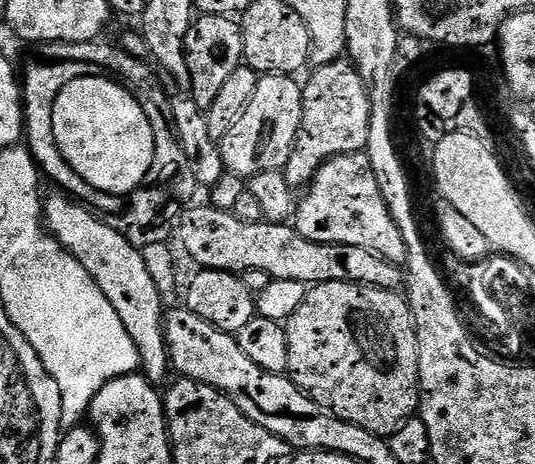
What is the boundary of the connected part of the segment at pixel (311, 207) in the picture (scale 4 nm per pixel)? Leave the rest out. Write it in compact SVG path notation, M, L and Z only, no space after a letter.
M367 154L333 155L324 160L316 176L307 184L308 191L299 200L294 212L296 232L315 243L354 245L372 251L397 265L408 258L398 225L390 217L390 209L382 197L378 177Z

